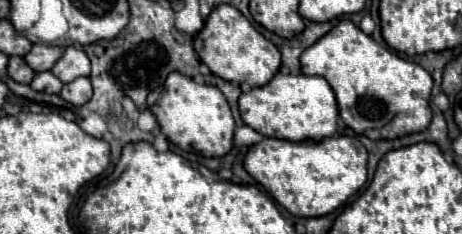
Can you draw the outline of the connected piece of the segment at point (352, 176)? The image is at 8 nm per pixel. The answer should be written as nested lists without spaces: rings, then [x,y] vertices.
[[[333,135],[319,143],[291,143],[265,137],[245,155],[245,171],[259,181],[271,197],[297,217],[323,217],[349,201],[367,181],[367,149],[355,137]]]

